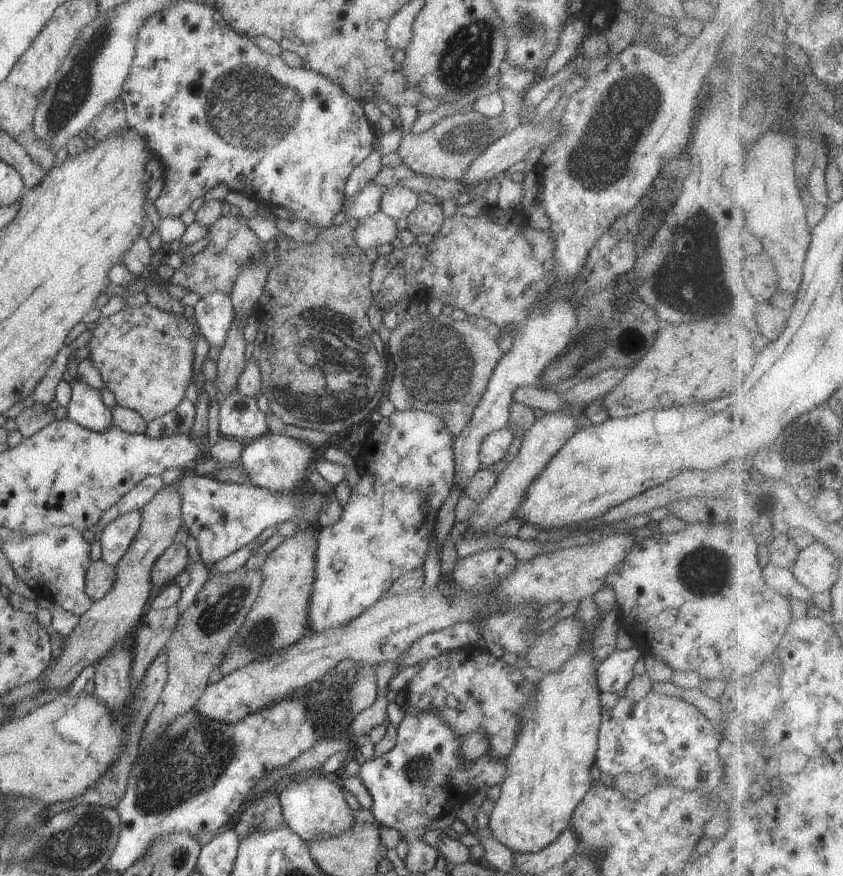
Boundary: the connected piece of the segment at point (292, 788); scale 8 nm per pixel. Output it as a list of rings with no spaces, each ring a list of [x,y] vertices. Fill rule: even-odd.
[[[316,775],[314,778],[296,780],[288,778],[277,787],[284,824],[295,832],[302,840],[312,843],[317,837],[337,837],[348,832],[354,824],[354,811],[348,807],[344,793],[335,783],[325,776]]]

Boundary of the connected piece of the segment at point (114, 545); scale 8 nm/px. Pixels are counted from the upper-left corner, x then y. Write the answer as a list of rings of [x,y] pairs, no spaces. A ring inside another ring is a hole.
[[[130,511],[116,517],[104,527],[100,542],[101,559],[106,564],[115,565],[124,556],[140,528],[141,518],[141,511]]]

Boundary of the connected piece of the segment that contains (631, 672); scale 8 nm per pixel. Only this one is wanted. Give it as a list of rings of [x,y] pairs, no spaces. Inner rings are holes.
[[[634,644],[629,649],[616,648],[604,661],[597,662],[595,673],[600,692],[622,692],[637,673],[638,659],[642,657],[642,652]]]

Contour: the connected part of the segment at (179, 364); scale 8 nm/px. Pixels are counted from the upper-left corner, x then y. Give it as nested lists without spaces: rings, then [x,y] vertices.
[[[146,303],[138,308],[125,304],[119,312],[107,317],[102,315],[96,322],[98,326],[92,331],[92,338],[84,350],[88,351],[93,366],[100,370],[104,386],[114,393],[118,405],[135,410],[146,421],[151,421],[174,410],[185,399],[184,392],[193,381],[194,341],[200,335],[194,320],[179,319]]]

